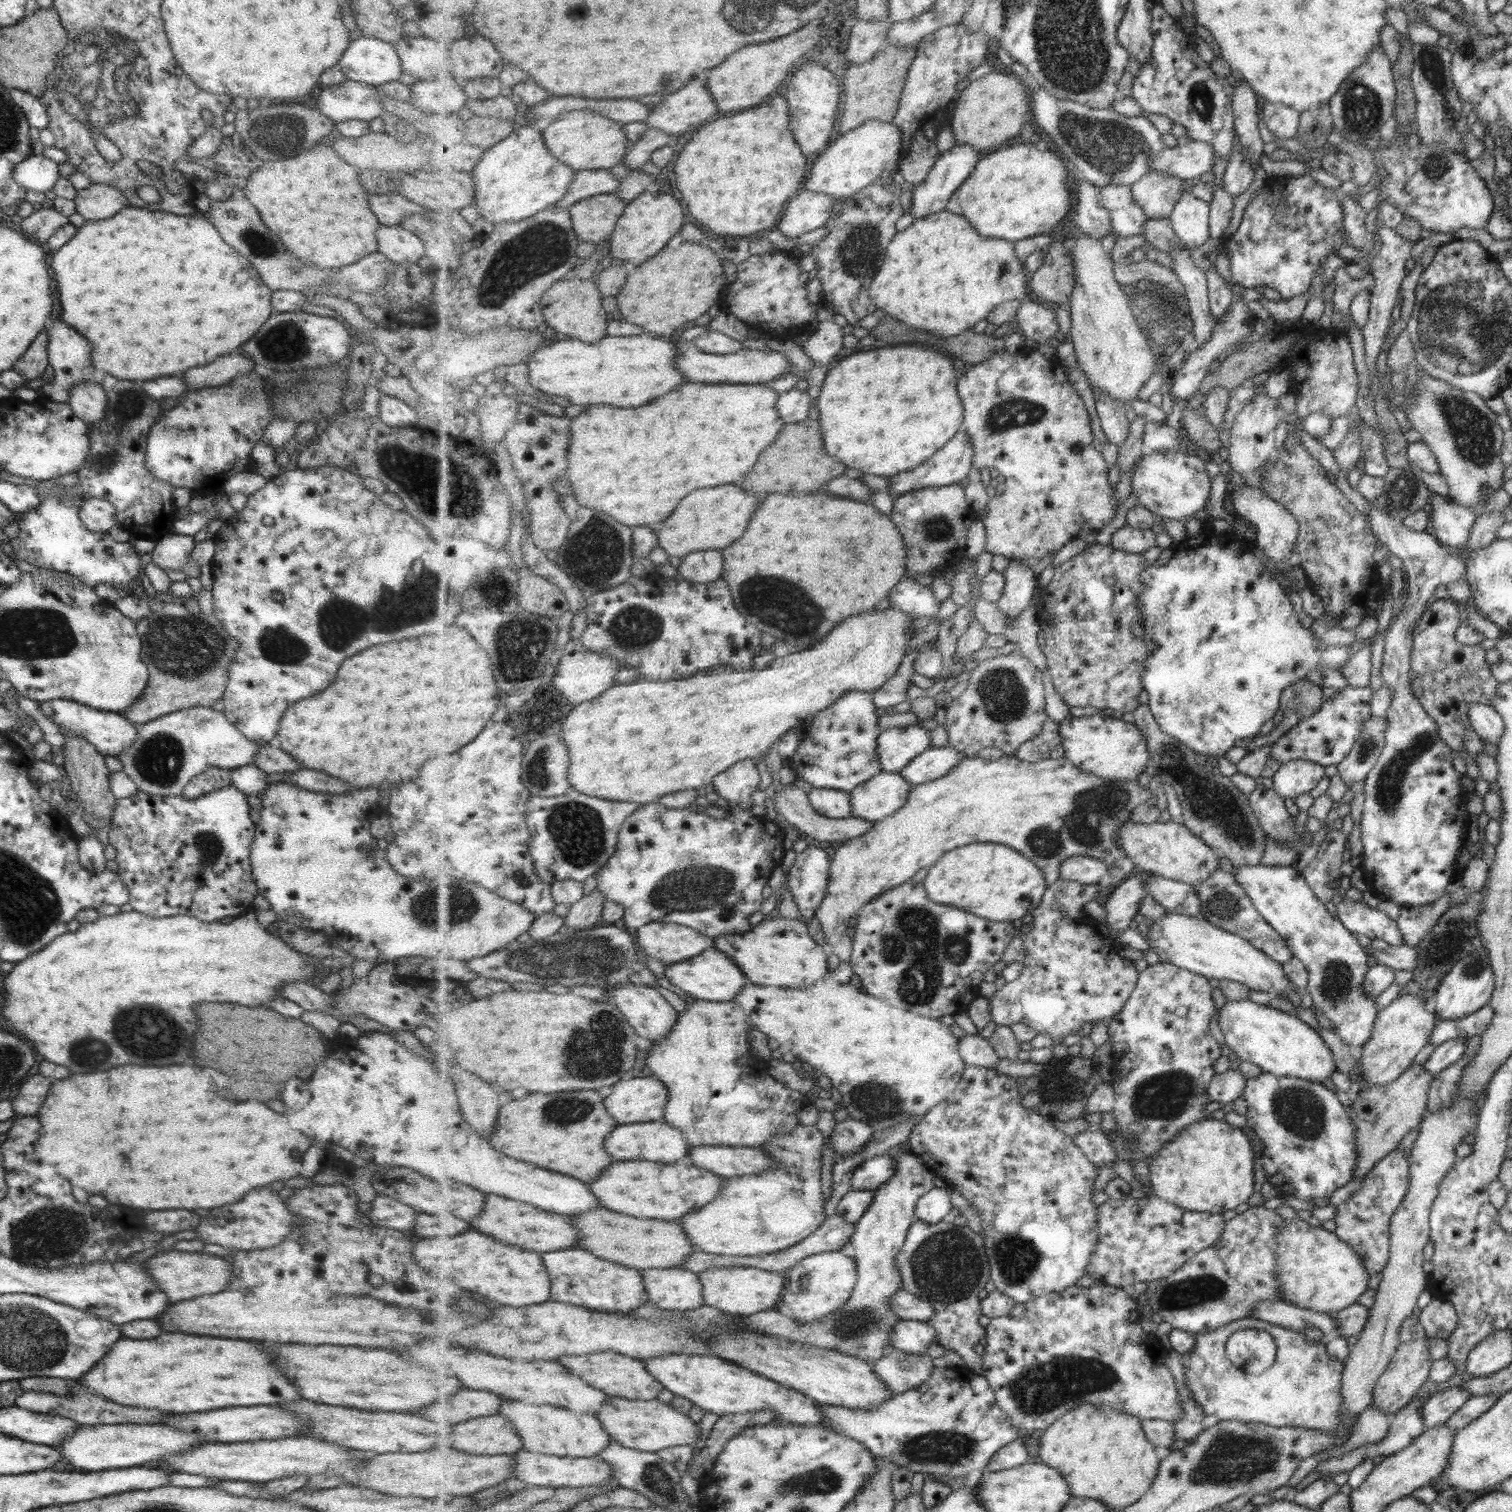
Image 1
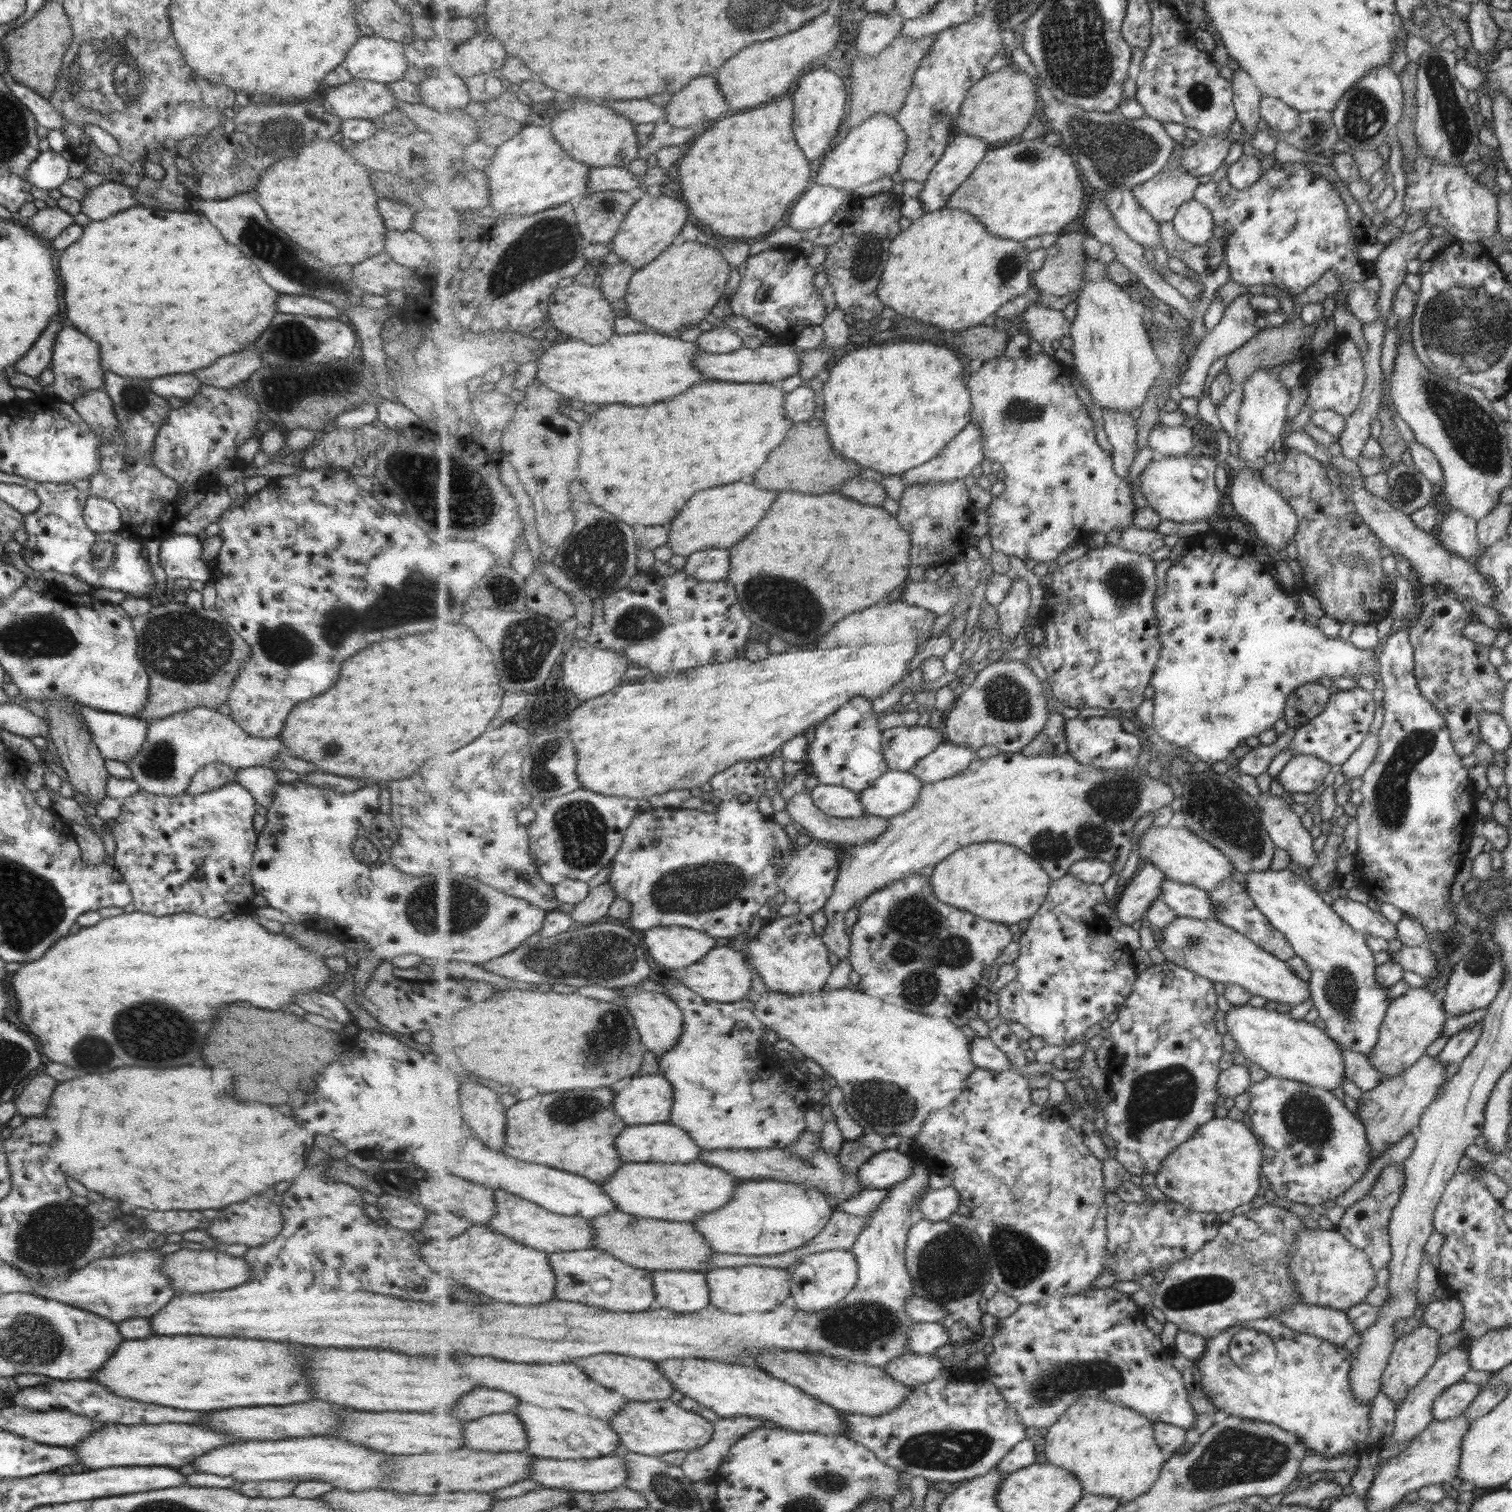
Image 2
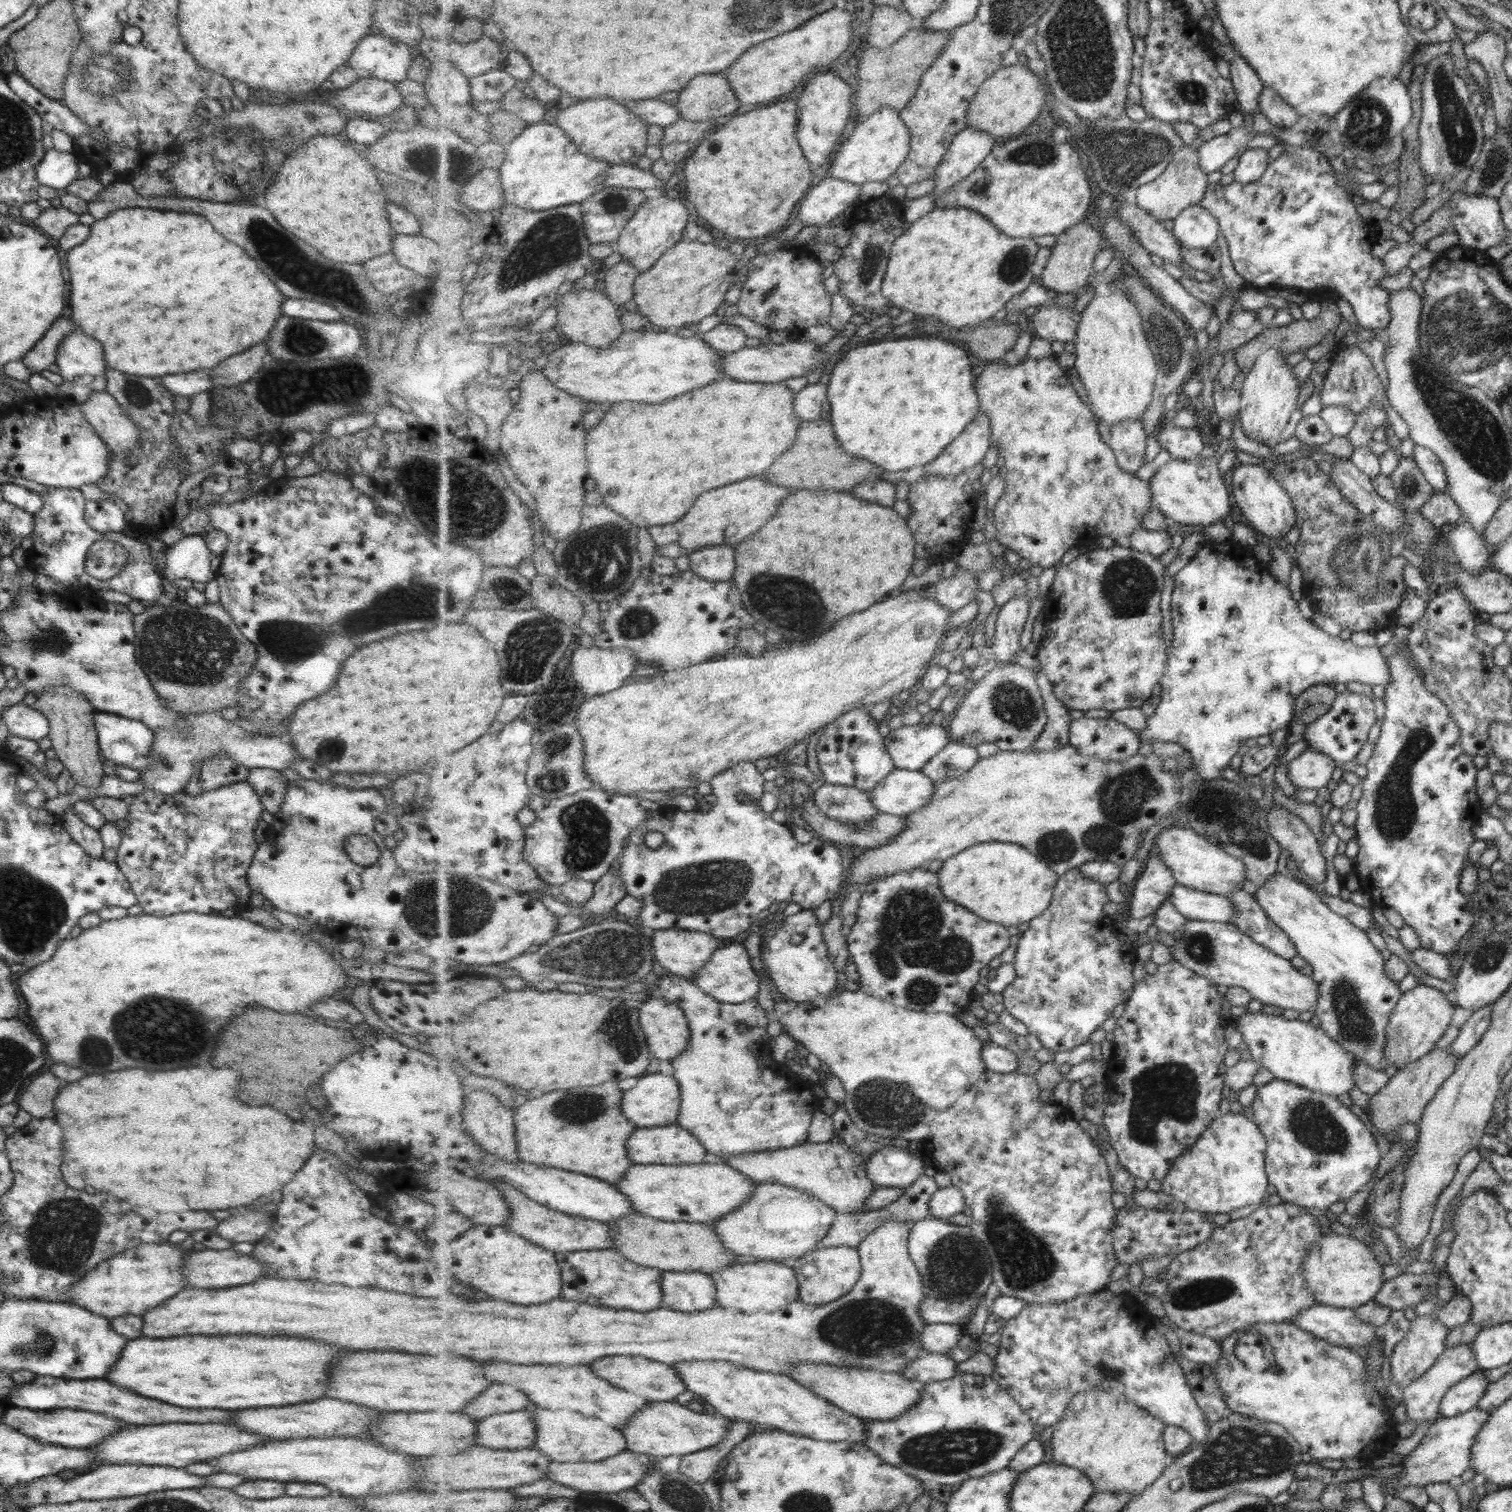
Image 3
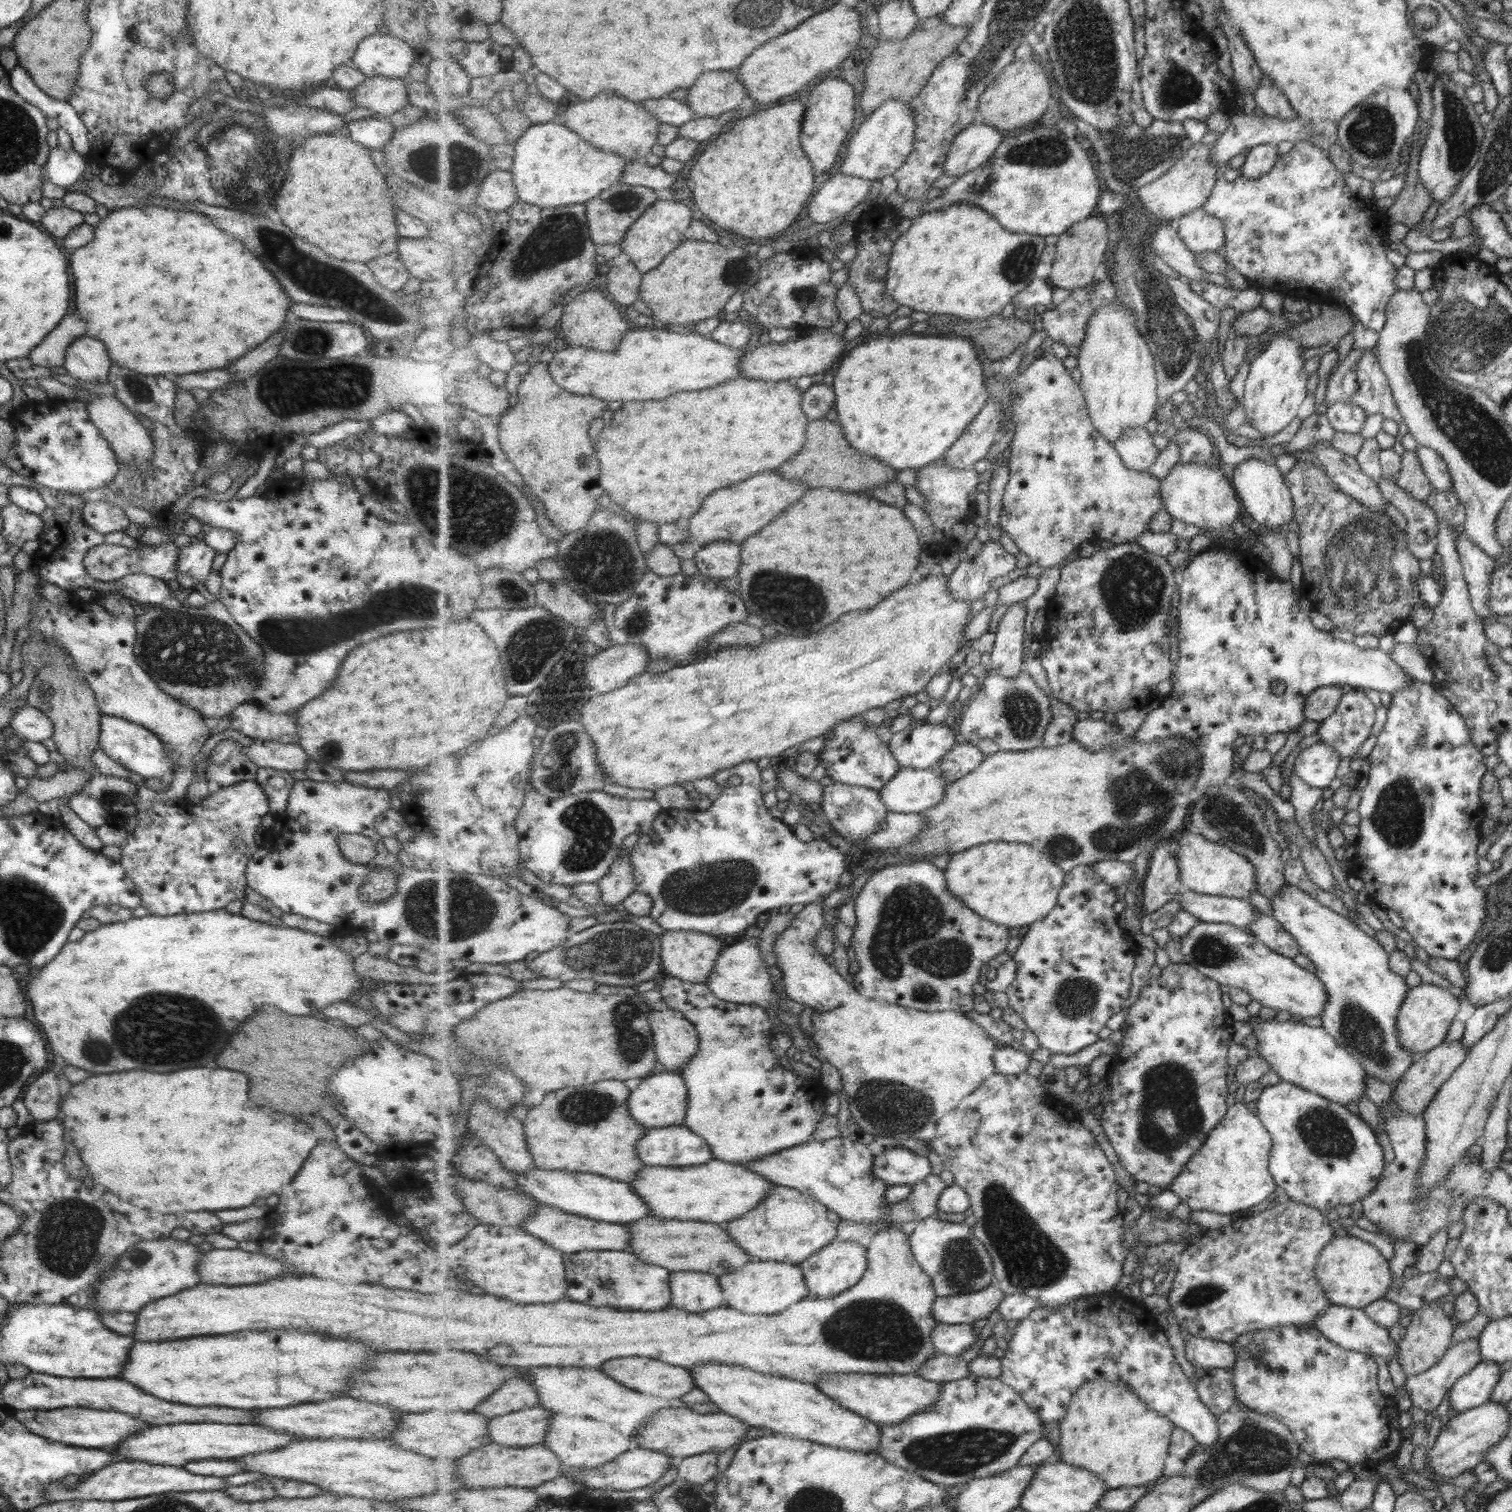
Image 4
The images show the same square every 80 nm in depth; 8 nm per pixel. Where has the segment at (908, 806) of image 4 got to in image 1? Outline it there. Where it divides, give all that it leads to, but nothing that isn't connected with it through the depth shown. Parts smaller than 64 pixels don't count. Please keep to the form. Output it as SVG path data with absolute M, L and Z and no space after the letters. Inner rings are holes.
M883 771L864 785L848 791L855 810L852 816L873 821L892 816L907 802L914 786L901 772Z

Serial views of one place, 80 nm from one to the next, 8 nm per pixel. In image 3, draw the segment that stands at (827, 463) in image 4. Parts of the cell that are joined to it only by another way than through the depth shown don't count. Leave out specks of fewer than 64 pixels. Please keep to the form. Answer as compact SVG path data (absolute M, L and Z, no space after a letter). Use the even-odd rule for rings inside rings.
M815 419L803 421L800 433L797 435L796 445L787 453L781 455L769 470L763 474L769 482L775 482L781 487L799 490L829 490L851 492L849 488L859 486L861 482L878 478L879 473L885 472L878 464L873 464L864 457L849 453L841 446L840 439L836 437L836 428L829 420Z

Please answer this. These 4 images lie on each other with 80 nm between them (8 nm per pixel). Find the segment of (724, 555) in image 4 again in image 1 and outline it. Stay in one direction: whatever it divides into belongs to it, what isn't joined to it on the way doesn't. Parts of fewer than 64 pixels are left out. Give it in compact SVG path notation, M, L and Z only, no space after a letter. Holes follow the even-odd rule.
M721 550L692 552L681 559L678 573L691 582L708 583L721 579L724 574L724 553Z

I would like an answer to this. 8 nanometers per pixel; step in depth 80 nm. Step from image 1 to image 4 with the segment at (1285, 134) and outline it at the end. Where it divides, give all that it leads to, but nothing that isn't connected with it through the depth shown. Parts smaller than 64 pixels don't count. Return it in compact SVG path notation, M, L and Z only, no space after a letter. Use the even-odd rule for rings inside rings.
M1262 74L1261 82L1252 94L1257 108L1267 116L1274 116L1281 120L1296 117L1296 113L1288 105L1287 99L1280 88L1268 77Z

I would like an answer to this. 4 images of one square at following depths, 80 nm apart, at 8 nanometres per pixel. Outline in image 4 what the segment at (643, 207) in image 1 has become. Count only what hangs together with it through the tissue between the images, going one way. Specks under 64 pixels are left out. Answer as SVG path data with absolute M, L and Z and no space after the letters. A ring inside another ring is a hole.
M801 100L762 108L738 119L726 132L705 142L699 158L689 170L689 178L695 182L695 200L709 220L743 237L775 238L801 216L815 192L817 174L804 145L801 146L804 116L805 105ZM657 199L630 227L624 239L620 242L621 248L637 265L642 273L656 269L683 241L687 240L685 231L691 226L693 214L691 208L683 202Z

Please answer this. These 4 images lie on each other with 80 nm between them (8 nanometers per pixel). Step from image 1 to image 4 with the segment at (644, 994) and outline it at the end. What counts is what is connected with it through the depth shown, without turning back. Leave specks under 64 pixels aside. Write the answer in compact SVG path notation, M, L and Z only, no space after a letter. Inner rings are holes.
M661 1002L650 1014L656 1053L665 1070L681 1072L700 1049L700 1035L696 1026L680 1010Z

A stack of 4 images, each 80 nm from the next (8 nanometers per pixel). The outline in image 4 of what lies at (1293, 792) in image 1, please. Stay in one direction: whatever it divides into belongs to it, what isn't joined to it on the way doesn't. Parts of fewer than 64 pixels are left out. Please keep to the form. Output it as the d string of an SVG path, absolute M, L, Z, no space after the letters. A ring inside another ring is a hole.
M1318 741L1300 750L1292 765L1292 773L1311 788L1327 788L1336 776L1340 756Z

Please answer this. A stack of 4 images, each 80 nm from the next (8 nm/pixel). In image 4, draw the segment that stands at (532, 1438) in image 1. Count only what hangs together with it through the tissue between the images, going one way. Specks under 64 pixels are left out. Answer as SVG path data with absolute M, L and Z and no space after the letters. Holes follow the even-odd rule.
M563 1413L552 1416L544 1444L557 1454L564 1465L580 1469L597 1468L635 1447L631 1436L623 1434L608 1422Z

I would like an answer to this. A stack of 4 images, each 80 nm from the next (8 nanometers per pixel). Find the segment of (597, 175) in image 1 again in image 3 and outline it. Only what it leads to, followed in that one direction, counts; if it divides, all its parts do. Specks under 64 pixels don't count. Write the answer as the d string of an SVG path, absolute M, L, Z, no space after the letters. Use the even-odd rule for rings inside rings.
M613 165L606 170L605 186L617 186L623 188L666 188L671 184L670 180L657 178L650 170L642 170L635 165Z

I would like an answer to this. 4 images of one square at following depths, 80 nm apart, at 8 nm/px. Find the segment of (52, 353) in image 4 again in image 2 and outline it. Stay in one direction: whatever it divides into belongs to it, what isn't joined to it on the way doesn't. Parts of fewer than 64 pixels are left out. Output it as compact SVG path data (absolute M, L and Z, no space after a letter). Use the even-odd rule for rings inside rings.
M51 322L45 326L45 330L39 334L37 346L33 344L27 354L15 362L15 371L27 377L37 378L43 370L50 364L51 345L53 344L53 334L61 328L59 322Z

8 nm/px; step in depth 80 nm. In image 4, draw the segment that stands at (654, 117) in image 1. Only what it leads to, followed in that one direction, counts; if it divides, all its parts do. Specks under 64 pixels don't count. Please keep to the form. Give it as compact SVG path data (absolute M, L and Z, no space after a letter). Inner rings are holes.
M715 70L703 73L695 84L689 89L686 96L688 105L698 114L699 117L721 116L733 112L739 108L739 104L748 96L746 86L738 79L735 70Z

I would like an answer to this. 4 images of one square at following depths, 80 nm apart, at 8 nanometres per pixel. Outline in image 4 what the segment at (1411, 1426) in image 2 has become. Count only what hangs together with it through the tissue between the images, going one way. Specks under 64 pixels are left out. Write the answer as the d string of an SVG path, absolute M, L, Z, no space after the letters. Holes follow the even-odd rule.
M1478 1338L1467 1339L1463 1342L1452 1343L1445 1354L1437 1364L1433 1364L1431 1368L1424 1370L1417 1375L1411 1375L1406 1378L1404 1389L1409 1395L1412 1406L1421 1408L1426 1413L1436 1408L1436 1406L1443 1400L1445 1393L1450 1387L1459 1379L1469 1372L1477 1363L1481 1361L1481 1354L1479 1351Z

